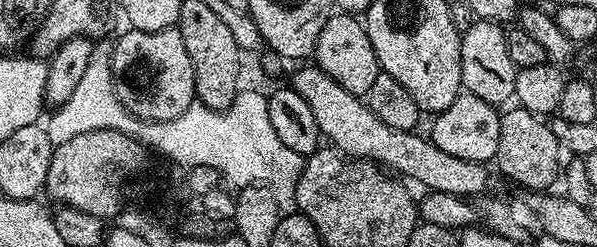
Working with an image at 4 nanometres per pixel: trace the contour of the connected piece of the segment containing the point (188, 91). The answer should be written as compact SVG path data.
M178 27L145 32L124 29L125 32L111 46L111 71L115 91L122 100L127 94L133 96L130 109L138 118L150 122L173 120L196 101L193 60L185 49Z

